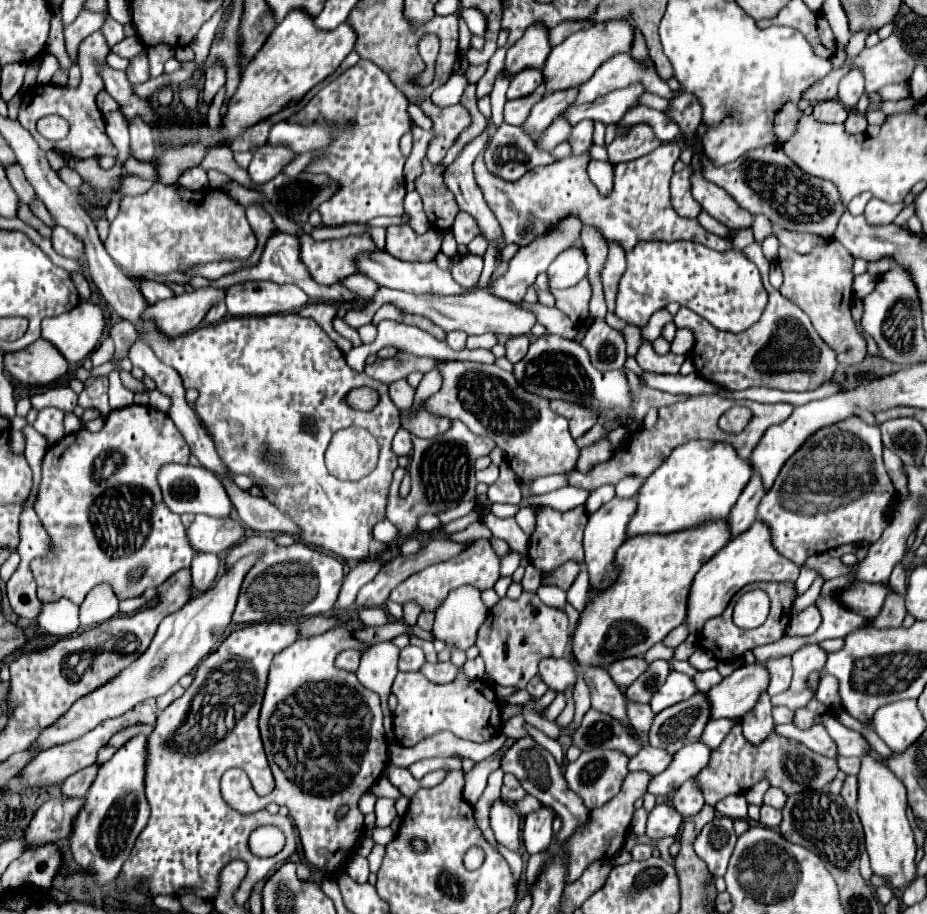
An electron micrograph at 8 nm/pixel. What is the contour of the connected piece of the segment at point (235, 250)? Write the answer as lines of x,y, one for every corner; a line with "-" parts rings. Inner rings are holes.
154,183
152,189
138,197
124,197
120,213
110,223
104,247
124,273
142,277
144,273
172,273
174,269
186,271
192,265
240,259
246,261
256,249
258,241
254,231
244,223
244,207
228,201
218,189
188,191
178,185

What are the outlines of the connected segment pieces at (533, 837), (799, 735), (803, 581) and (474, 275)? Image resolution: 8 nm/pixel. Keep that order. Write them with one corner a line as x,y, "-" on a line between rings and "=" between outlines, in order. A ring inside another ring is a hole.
542,805
538,811
524,817
524,847
532,853
544,851
552,841
554,809
=
794,723
792,725
776,725
776,733
786,739
794,739
814,753
826,755
826,757
836,757
836,745
830,739
828,731
824,725
812,725
810,729
800,729
=
804,567
802,571
800,571
800,577
796,579
796,587
798,587
798,593
804,593
816,579
820,577
820,573
816,571
816,569
808,569
808,567
=
472,255
472,257
464,257
464,261
460,261
460,265
452,267
452,277
456,283
460,283
464,289
472,287
478,283
480,273
482,273
482,257
480,255

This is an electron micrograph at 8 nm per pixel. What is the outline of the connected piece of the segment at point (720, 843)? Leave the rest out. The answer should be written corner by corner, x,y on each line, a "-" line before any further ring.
716,815
714,821
704,825
700,837
696,839
694,851
708,865
714,877
724,877
734,845
736,845
734,821
730,817

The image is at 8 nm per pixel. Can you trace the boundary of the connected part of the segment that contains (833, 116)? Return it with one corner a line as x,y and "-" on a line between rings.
828,99
814,105
814,117
824,123
844,123
848,117
848,109
840,101

